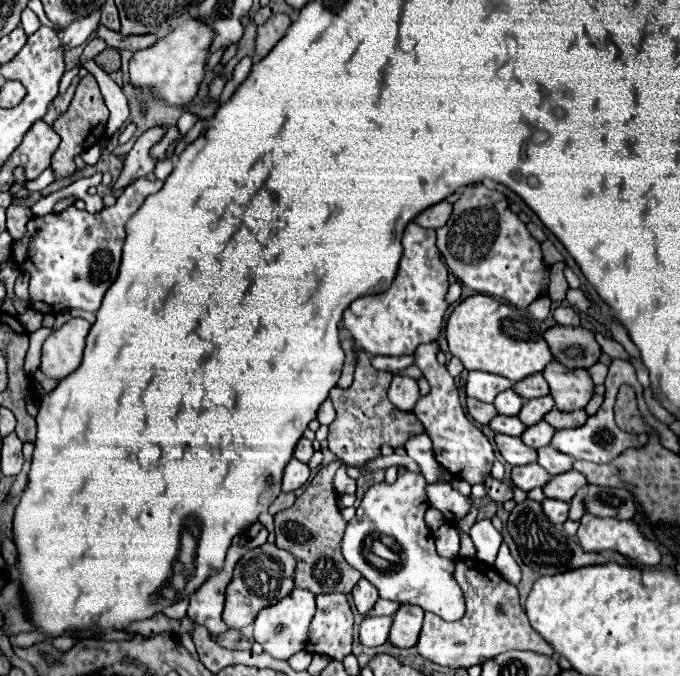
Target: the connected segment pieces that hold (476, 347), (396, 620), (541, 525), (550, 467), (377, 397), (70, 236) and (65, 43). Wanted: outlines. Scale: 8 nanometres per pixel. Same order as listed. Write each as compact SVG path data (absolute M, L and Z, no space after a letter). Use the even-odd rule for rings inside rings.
M475 294L455 304L445 322L445 336L449 352L461 360L465 370L499 374L511 382L541 372L545 364L551 362L551 352L543 340L539 322L535 322L527 310L517 310L487 294Z
M401 604L401 608L393 616L389 642L399 648L415 646L423 622L423 610L411 604Z
M525 500L521 504L517 504L513 508L513 512L509 514L509 522L507 522L507 530L513 536L521 560L535 572L539 574L559 574L559 572L569 572L575 568L583 568L583 566L595 566L595 564L607 564L607 562L617 562L617 564L627 564L627 560L611 550L605 552L583 552L577 544L577 540L573 536L567 536L565 530L553 522L549 522L541 510L539 502L533 500Z
M543 446L541 450L537 450L537 454L539 454L537 462L539 462L551 476L563 474L563 472L567 472L567 470L573 468L573 458L557 452L553 446Z
M355 348L357 366L355 366L355 378L349 388L335 386L331 390L331 400L337 410L337 418L329 424L329 450L337 454L347 466L361 466L363 462L379 456L379 448L383 444L389 444L391 448L405 446L405 442L417 434L423 434L423 424L417 420L415 414L401 412L397 406L393 406L387 398L387 386L393 378L391 372L379 372L371 366L369 354L365 354L361 348Z
M139 178L123 190L115 206L107 206L95 214L69 206L59 214L51 212L43 216L41 228L35 228L33 234L25 232L25 236L15 244L27 246L27 258L31 262L30 306L43 314L57 314L71 308L97 312L105 292L119 272L125 224L139 210L143 200L149 194L155 194L161 186L161 180L149 182L147 178ZM87 228L91 228L91 234L87 234Z
M93 12L91 16L87 16L79 22L73 22L69 28L65 28L61 32L61 48L65 48L65 52L67 52L75 46L85 44L97 26L99 26L99 12Z

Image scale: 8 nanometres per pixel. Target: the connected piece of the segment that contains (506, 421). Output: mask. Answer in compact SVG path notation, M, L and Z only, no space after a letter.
M497 414L489 422L489 428L493 432L501 432L501 434L509 434L509 436L521 436L527 426L517 416L501 416L501 414Z

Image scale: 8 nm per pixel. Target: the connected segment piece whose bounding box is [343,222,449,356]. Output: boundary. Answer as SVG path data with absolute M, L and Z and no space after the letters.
M409 222L403 232L403 256L389 290L353 300L343 312L343 324L355 342L369 354L413 354L419 344L435 342L445 322L447 266L435 246L435 230Z

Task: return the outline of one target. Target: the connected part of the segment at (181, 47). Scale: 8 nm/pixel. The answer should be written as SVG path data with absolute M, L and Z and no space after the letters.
M194 7L189 8L187 13L191 13L191 16L186 14L181 26L171 30L167 36L159 38L153 46L135 52L129 62L131 84L137 90L147 90L147 92L159 96L169 106L187 104L197 94L199 84L205 74L207 50L209 50L209 44L213 38L211 28L197 22L197 18L195 18L197 12Z

